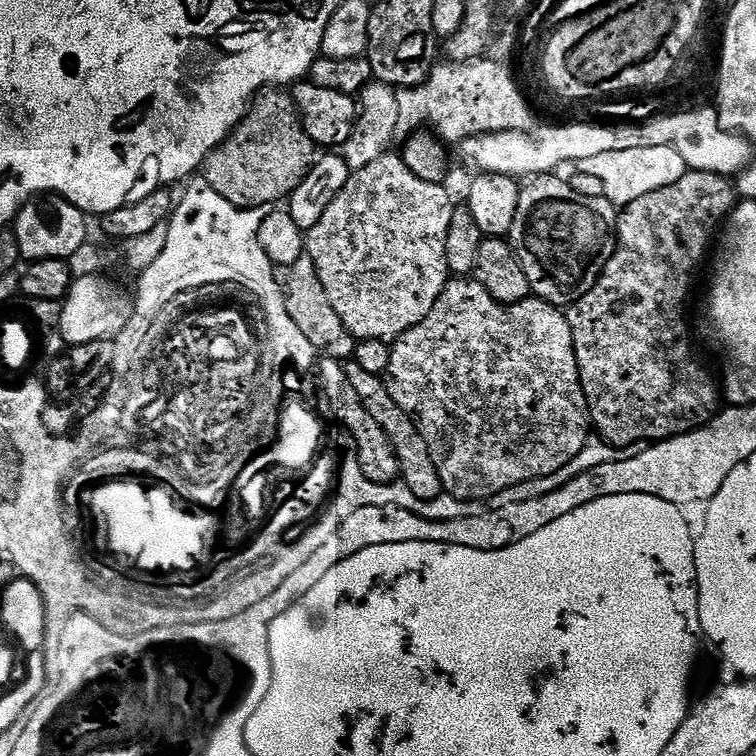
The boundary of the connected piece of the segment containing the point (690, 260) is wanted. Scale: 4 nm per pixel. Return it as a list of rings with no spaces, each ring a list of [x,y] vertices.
[[[689,170],[678,182],[671,186],[662,186],[662,190],[654,190],[650,194],[642,194],[642,198],[634,198],[634,202],[623,205],[616,221],[616,253],[604,267],[598,282],[582,298],[578,298],[567,309],[566,315],[572,327],[574,338],[574,354],[580,367],[582,390],[586,394],[588,414],[595,435],[616,448],[626,448],[634,443],[659,442],[671,436],[681,436],[683,432],[693,432],[695,428],[703,428],[712,419],[718,400],[718,384],[708,377],[708,372],[696,361],[692,353],[692,340],[688,337],[688,320],[683,316],[684,307],[688,304],[688,283],[692,280],[692,271],[700,264],[700,259],[708,252],[708,243],[717,235],[718,229],[727,221],[728,213],[737,203],[738,196],[734,184],[729,177],[719,176],[716,172],[693,172]]]

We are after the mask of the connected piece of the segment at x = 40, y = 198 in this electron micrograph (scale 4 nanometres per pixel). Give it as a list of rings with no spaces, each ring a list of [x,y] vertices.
[[[37,194],[20,208],[14,221],[14,231],[18,238],[20,255],[25,261],[66,260],[83,244],[89,243],[89,217],[78,206],[74,206],[63,196]]]

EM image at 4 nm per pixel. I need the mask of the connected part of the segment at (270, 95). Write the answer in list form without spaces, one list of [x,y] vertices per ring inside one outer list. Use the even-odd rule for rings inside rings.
[[[269,86],[261,88],[252,97],[244,119],[220,143],[220,147],[205,158],[202,165],[202,178],[207,184],[214,186],[214,190],[218,190],[218,194],[222,194],[226,202],[230,202],[236,208],[262,208],[275,205],[275,200],[283,201],[290,197],[306,178],[317,159],[318,145],[312,141],[310,134],[306,134],[302,126],[291,91],[280,86]]]

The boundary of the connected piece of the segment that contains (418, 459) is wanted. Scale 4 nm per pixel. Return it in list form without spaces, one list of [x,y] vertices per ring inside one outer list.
[[[354,362],[345,363],[344,369],[354,386],[354,391],[358,393],[358,398],[362,398],[362,406],[366,406],[370,418],[374,418],[374,422],[378,422],[378,426],[382,426],[382,430],[390,438],[394,454],[398,458],[400,480],[410,486],[410,494],[414,494],[414,498],[419,500],[438,499],[444,492],[442,478],[438,478],[438,466],[434,466],[434,458],[412,417],[400,409],[398,402],[394,402],[387,383],[381,377],[362,370],[362,366]]]

